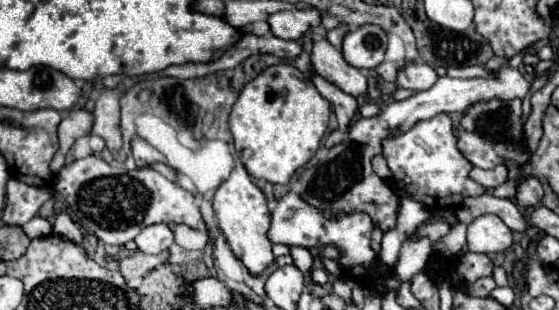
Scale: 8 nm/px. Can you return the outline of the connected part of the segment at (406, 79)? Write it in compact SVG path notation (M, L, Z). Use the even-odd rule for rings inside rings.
M408 61L404 67L398 69L396 83L404 89L426 91L428 87L432 87L436 83L436 71L432 67L428 67L426 63Z

